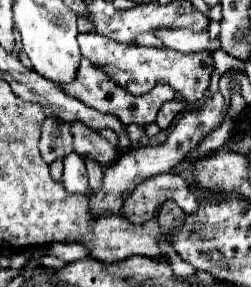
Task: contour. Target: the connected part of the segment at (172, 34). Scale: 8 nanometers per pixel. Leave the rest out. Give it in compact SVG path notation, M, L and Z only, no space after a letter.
M159 30L157 38L165 44L165 48L173 48L179 52L201 52L201 50L219 50L219 40L209 40L209 32L191 32L191 30Z

